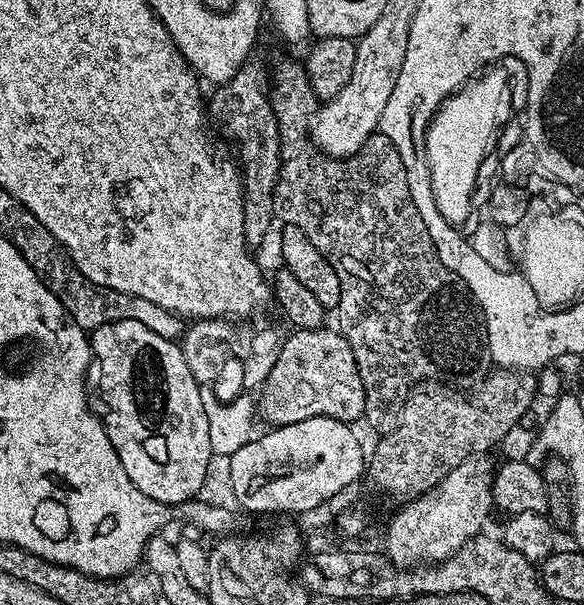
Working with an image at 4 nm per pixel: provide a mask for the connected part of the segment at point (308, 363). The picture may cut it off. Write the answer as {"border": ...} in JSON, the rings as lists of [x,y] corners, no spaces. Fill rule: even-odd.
{"border":[[[325,326],[314,330],[296,330],[291,333],[293,336],[288,341],[285,339],[281,343],[274,366],[258,392],[258,412],[261,417],[264,415],[265,425],[293,424],[315,416],[345,422],[353,422],[352,420],[356,419],[359,421],[363,417],[364,387],[358,374],[358,366],[354,362],[354,354],[346,342],[344,333],[335,327],[332,328]]]}

